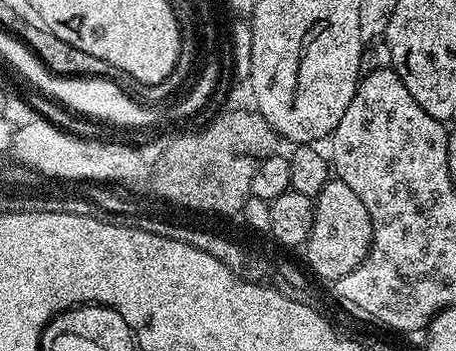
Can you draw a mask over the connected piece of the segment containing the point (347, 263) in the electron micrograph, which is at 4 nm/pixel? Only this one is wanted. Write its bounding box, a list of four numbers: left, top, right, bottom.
[304,177,374,281]

